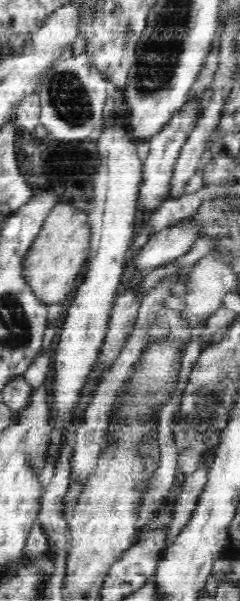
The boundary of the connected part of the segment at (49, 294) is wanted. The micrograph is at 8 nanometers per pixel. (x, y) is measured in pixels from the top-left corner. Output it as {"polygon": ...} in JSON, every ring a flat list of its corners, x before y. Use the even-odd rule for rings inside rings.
{"polygon":[[58,203,54,206,20,264,23,280,40,304,47,307,52,306,52,304,62,304,66,300,66,295,76,288,76,277,79,276,82,266,89,258,89,241,87,214,80,212,68,203]]}

